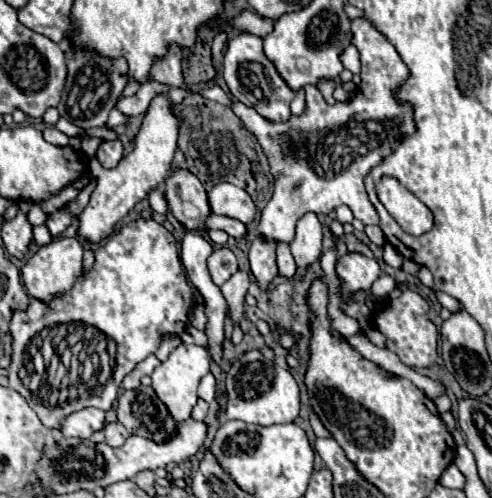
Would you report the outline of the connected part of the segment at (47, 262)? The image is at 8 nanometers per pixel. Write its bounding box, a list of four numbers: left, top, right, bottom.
[22,237,82,301]

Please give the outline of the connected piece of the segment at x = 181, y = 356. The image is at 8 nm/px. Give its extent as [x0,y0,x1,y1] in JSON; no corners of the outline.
[152,345,210,421]

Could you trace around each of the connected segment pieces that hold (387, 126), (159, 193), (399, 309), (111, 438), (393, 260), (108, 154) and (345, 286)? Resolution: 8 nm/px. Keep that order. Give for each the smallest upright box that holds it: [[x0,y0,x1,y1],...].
[[198,17,416,243],[148,187,168,215],[374,291,438,369],[102,423,130,447],[383,242,403,268],[96,141,122,167],[336,253,380,319]]

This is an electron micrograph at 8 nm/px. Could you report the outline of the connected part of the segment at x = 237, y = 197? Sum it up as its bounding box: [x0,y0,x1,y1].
[208,183,256,223]

